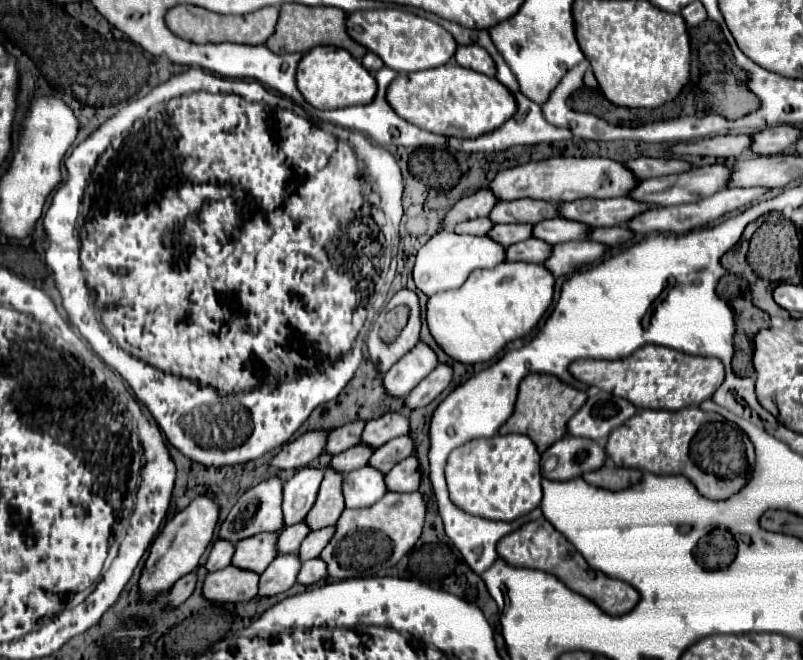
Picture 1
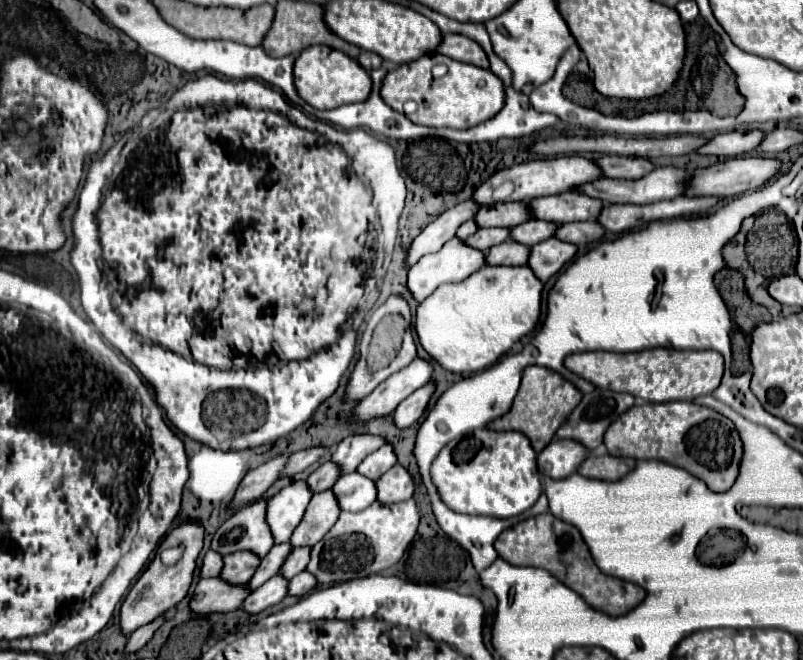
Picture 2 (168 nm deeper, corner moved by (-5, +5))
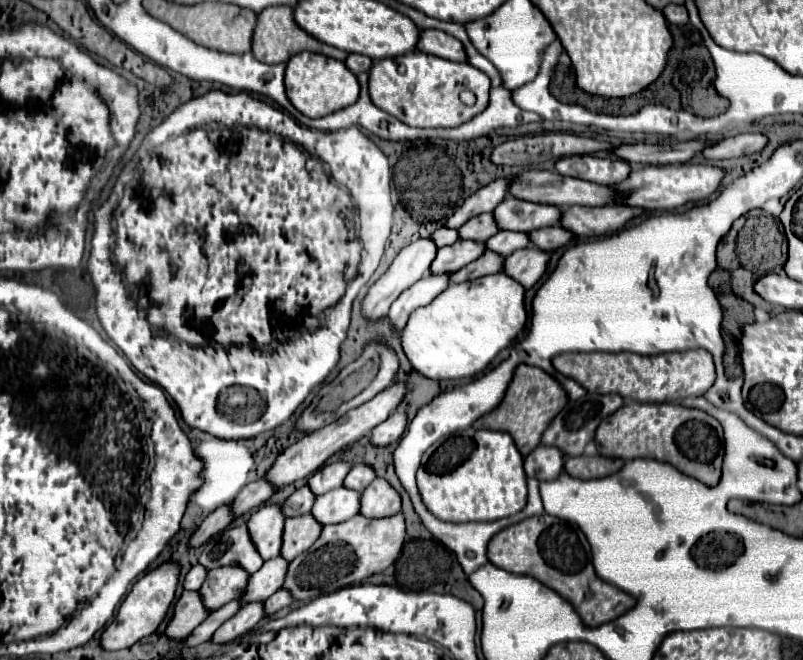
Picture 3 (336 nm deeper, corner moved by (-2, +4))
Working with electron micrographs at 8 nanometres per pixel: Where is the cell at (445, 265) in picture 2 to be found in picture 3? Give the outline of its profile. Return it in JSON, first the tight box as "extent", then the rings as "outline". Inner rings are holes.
{"extent":[388,273,450,333],"outline":[[[428,273],[428,275],[424,275],[424,279],[420,279],[410,289],[406,289],[390,307],[390,313],[388,313],[390,325],[400,333],[406,327],[406,321],[412,315],[412,311],[432,303],[434,297],[438,293],[442,293],[442,289],[446,289],[450,285],[448,279],[450,279],[448,275],[432,275],[432,273]]]}

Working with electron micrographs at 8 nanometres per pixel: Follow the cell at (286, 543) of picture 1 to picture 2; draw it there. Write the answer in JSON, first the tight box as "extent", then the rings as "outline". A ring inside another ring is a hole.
{"extent":[249,542,293,590],"outline":[[[289,542],[285,544],[275,544],[273,550],[269,550],[269,554],[261,560],[255,576],[249,580],[249,588],[255,590],[257,586],[261,586],[267,578],[271,578],[273,574],[277,574],[277,570],[281,570],[281,566],[285,564],[285,558],[291,554],[293,546]]]}

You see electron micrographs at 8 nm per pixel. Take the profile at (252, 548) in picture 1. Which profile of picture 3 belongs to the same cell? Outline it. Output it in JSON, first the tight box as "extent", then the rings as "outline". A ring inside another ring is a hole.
{"extent":[200,565,248,611],"outline":[[[232,565],[232,567],[218,567],[208,571],[206,583],[200,587],[202,603],[206,611],[216,611],[218,607],[224,607],[230,603],[230,599],[236,599],[242,595],[242,589],[248,583],[248,573],[242,571],[242,567]]]}

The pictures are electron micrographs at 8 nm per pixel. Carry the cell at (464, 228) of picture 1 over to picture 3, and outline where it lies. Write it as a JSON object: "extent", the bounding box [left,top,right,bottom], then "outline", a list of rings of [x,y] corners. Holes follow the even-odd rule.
{"extent":[430,227,458,247],"outline":[[[440,227],[430,235],[430,239],[434,241],[436,247],[446,247],[446,245],[452,245],[452,243],[458,241],[458,231],[448,229],[448,227]]]}

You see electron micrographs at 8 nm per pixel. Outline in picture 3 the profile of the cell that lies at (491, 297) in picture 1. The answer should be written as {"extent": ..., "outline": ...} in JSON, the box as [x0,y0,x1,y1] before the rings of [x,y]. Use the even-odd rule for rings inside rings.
{"extent":[402,273,526,379],"outline":[[[504,273],[450,285],[430,305],[416,309],[402,331],[402,349],[410,365],[428,379],[466,379],[482,369],[526,325],[524,287]]]}

